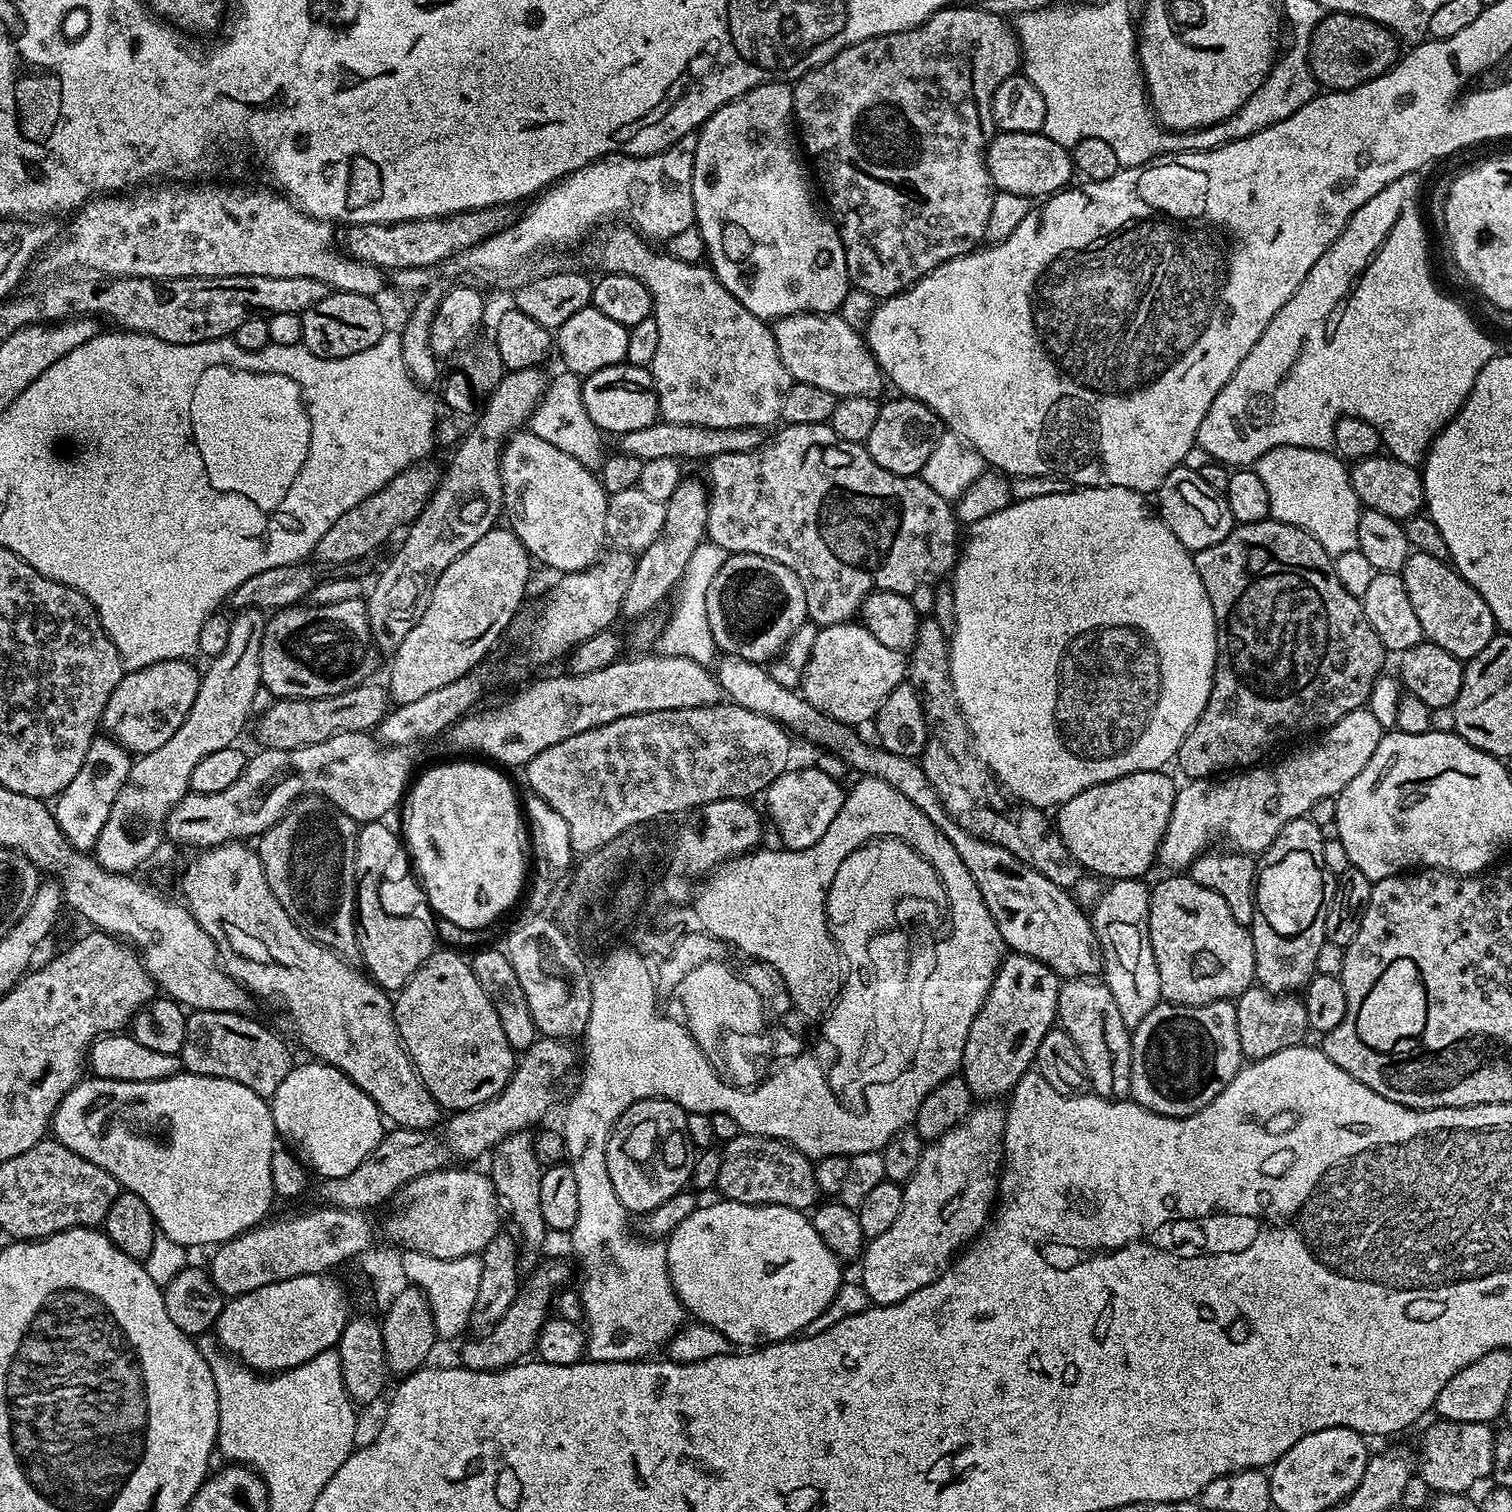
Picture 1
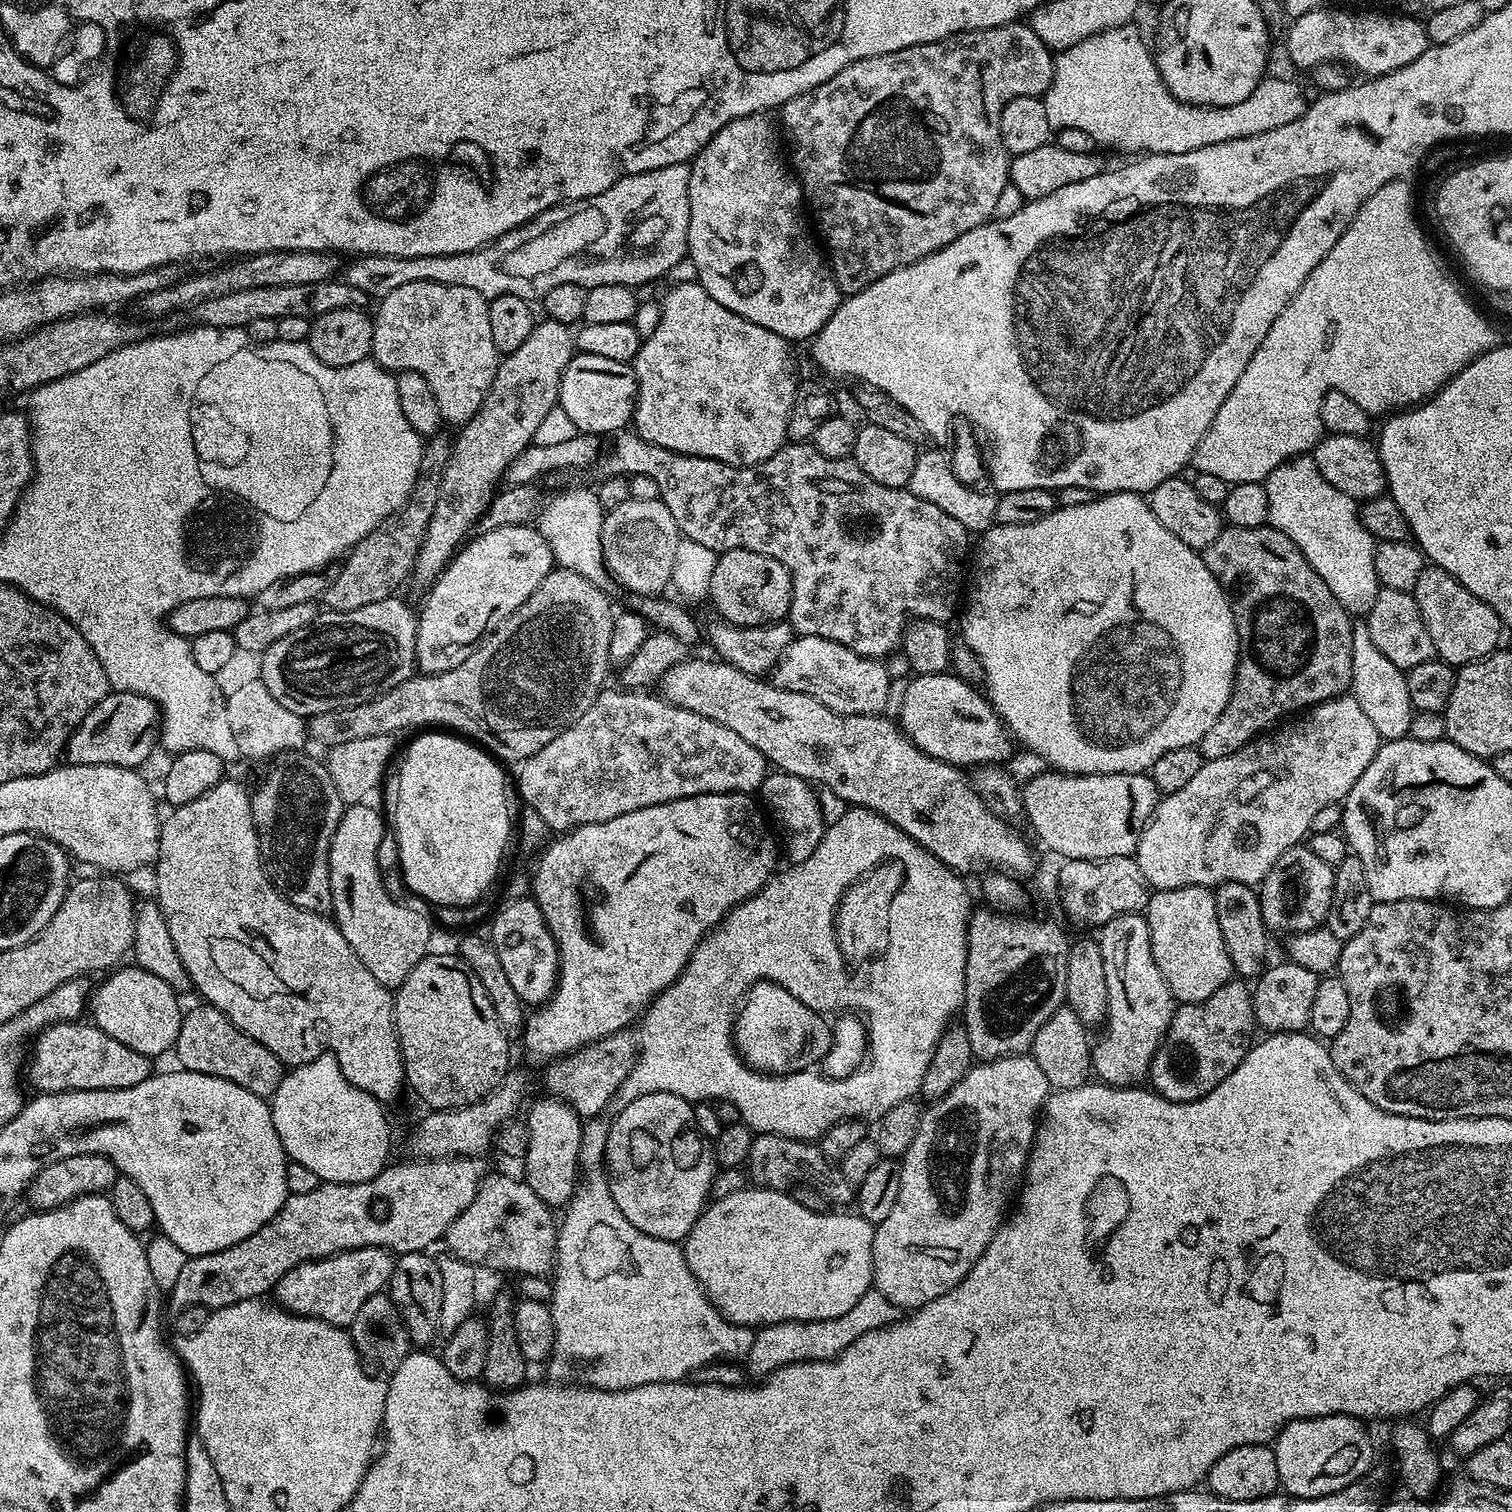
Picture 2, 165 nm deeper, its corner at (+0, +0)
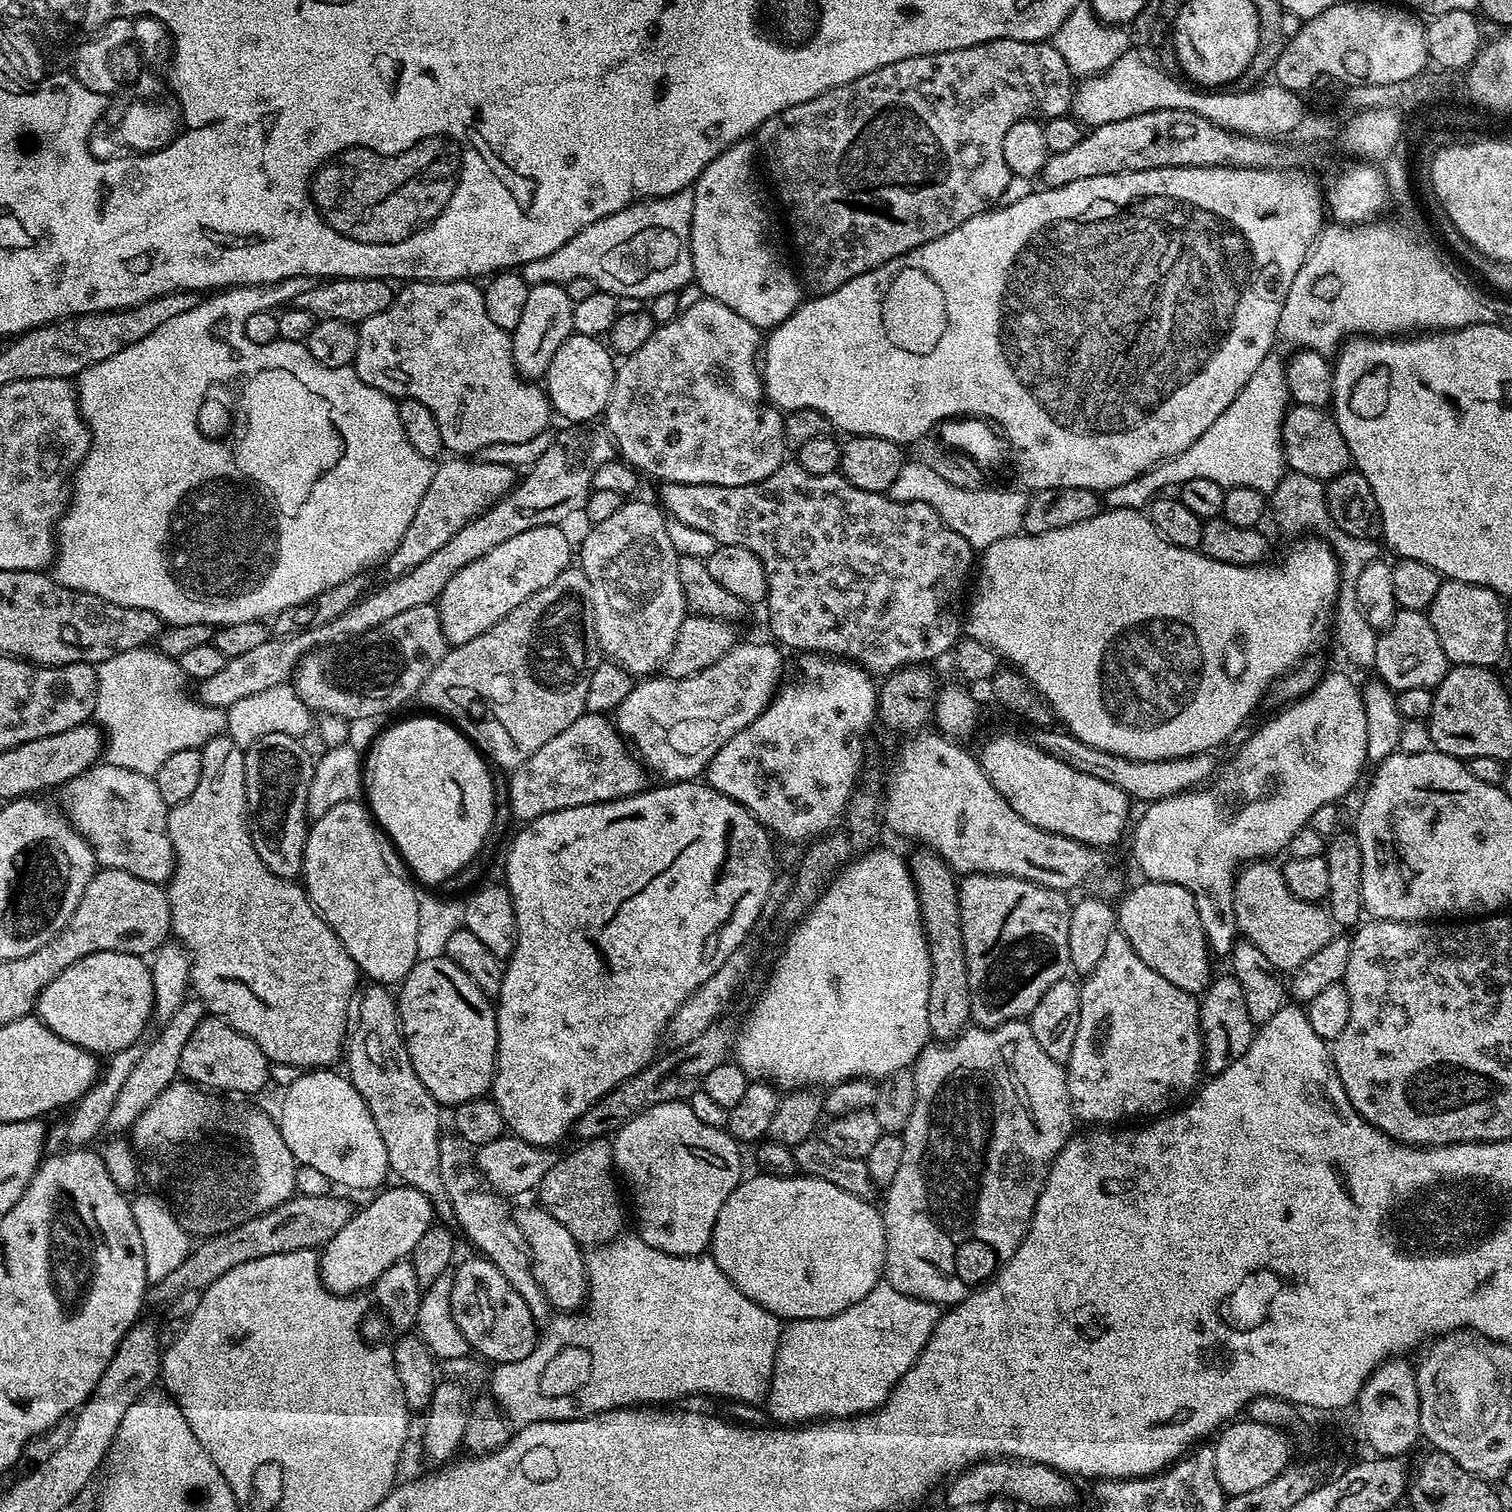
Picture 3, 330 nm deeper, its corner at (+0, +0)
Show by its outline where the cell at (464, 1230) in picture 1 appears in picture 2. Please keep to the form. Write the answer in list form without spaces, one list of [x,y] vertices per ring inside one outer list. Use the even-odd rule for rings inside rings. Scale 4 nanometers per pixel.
[[[485,1175],[474,1200],[444,1233],[447,1251],[477,1269],[493,1268],[496,1272],[516,1272],[520,1276],[547,1277],[556,1259],[558,1220],[553,1209],[530,1190],[523,1179],[512,1176]]]

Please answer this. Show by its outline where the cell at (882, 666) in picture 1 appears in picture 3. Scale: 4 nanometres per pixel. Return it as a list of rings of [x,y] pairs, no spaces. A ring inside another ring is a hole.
[[[737,642],[712,666],[681,680],[675,680],[667,674],[656,674],[633,683],[625,700],[614,711],[614,723],[616,731],[631,745],[649,773],[657,772],[661,776],[659,779],[664,782],[696,780],[699,772],[701,775],[707,769],[714,754],[718,754],[718,750],[722,750],[722,746],[730,742],[738,730],[750,726],[750,722],[754,722],[754,718],[766,710],[781,683],[780,675],[784,672],[783,654],[785,655],[775,643],[767,643]]]

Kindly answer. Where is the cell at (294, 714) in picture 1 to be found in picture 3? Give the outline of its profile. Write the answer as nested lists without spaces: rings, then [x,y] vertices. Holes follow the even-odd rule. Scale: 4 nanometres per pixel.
[[[570,566],[550,586],[542,586],[542,590],[530,594],[522,606],[514,606],[490,630],[478,634],[478,638],[470,638],[470,642],[449,647],[442,662],[422,682],[418,700],[428,707],[425,709],[455,724],[495,767],[511,770],[526,762],[530,754],[542,750],[550,738],[562,734],[570,722],[585,715],[591,675],[601,661],[590,582],[583,568]]]

